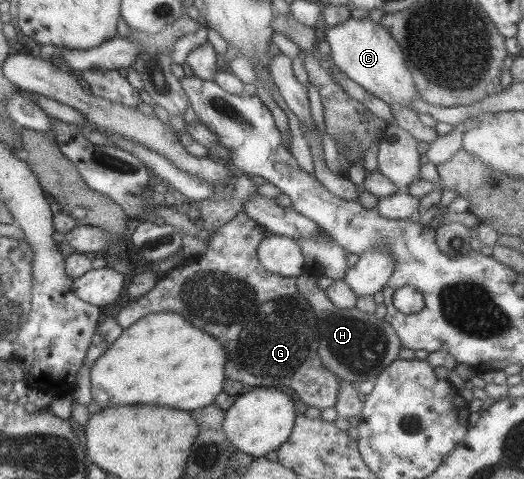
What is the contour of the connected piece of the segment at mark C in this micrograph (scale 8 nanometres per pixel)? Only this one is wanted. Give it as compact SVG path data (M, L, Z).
M350 18L342 24L327 27L321 38L330 44L334 64L350 80L354 80L374 97L388 103L394 109L409 106L418 98L414 77L408 70L403 50L382 24L377 24L370 18Z

